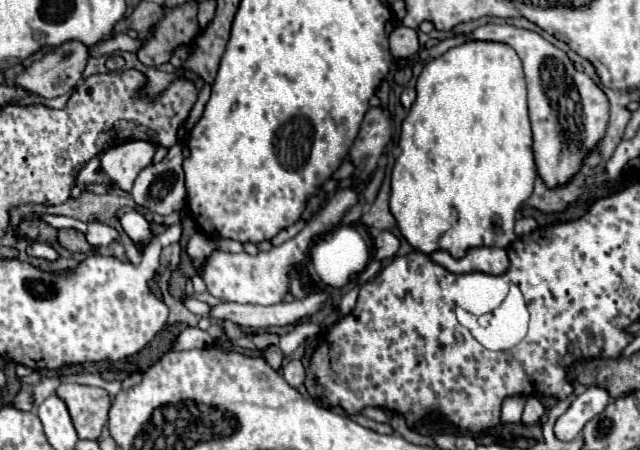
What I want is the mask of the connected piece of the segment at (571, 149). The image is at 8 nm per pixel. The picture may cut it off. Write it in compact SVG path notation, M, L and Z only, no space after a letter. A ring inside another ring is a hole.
M482 25L474 29L470 35L450 37L434 45L432 49L424 49L420 52L416 62L444 55L448 49L462 45L466 41L496 41L510 45L522 65L528 85L528 111L530 111L530 123L532 123L532 139L534 139L534 163L540 179L548 189L562 187L576 177L576 173L582 169L582 161L588 157L590 151L598 147L598 143L606 135L608 127L608 97L600 85L596 85L586 73L576 71L572 61L564 51L548 43L538 33L518 29L512 25Z

